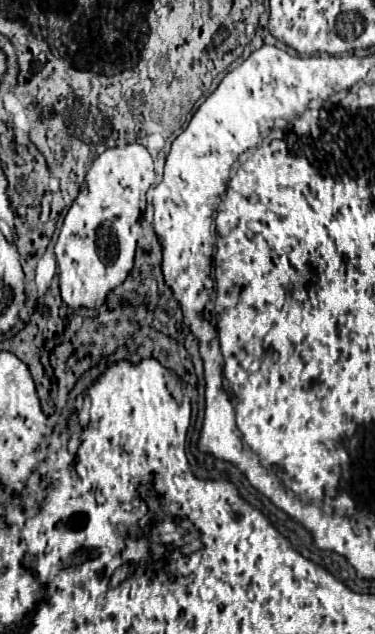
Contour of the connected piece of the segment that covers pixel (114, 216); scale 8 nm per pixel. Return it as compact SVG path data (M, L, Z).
M132 143L106 149L94 159L54 247L60 295L68 307L98 309L108 293L128 277L134 265L134 251L140 233L138 219L142 207L146 207L146 191L152 183L154 165L144 145Z

